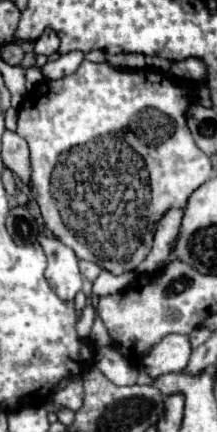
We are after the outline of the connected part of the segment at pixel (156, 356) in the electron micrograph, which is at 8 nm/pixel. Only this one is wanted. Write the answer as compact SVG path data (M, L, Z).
M167 335L145 355L143 369L151 377L159 377L163 373L179 373L185 369L191 357L191 341L189 335Z

